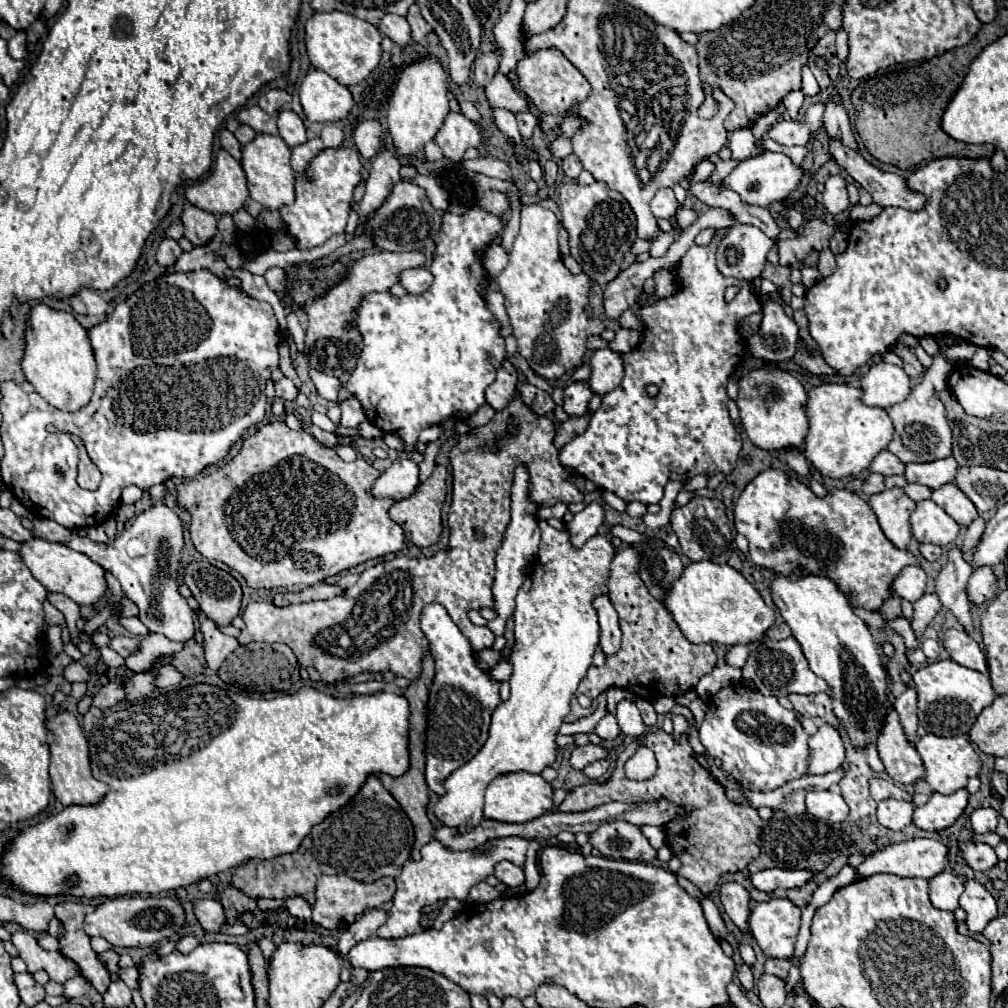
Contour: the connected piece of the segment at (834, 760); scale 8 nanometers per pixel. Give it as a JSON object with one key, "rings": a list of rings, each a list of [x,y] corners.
{"rings":[[[828,722],[822,724],[818,732],[810,736],[810,756],[808,758],[810,758],[808,774],[828,774],[844,764],[844,742],[840,738],[840,732],[832,724]]]}

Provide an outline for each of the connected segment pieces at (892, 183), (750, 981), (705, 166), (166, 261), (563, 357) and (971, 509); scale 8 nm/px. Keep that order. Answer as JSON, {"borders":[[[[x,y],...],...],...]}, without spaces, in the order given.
{"borders":[[[[830,138],[830,154],[862,188],[866,188],[872,194],[876,204],[880,204],[880,206],[900,206],[900,208],[906,208],[906,210],[912,210],[912,212],[924,210],[924,206],[926,206],[924,194],[920,194],[916,190],[910,190],[902,176],[876,168],[874,164],[866,162],[856,150],[852,150],[850,146],[844,146],[844,142],[840,142],[838,138]]],[[[742,964],[738,968],[738,980],[744,986],[744,990],[752,990],[754,988],[754,976],[752,976],[752,968],[748,964]]],[[[704,160],[704,162],[700,162],[700,164],[696,166],[696,170],[692,172],[690,180],[692,180],[692,182],[702,182],[704,178],[708,178],[708,176],[712,174],[712,170],[714,170],[714,164],[712,164],[710,160]]],[[[164,238],[156,250],[156,260],[162,268],[166,268],[166,266],[174,264],[180,254],[182,254],[182,248],[178,246],[178,242],[172,238]]],[[[538,204],[522,206],[520,232],[508,258],[508,266],[494,278],[494,282],[504,294],[504,306],[518,340],[518,354],[526,358],[538,376],[558,380],[582,362],[586,338],[604,330],[602,320],[588,320],[584,312],[590,278],[586,274],[572,276],[566,270],[558,252],[558,218],[552,210]]],[[[944,484],[942,488],[932,492],[932,500],[944,508],[962,528],[968,526],[976,516],[976,506],[970,502],[970,498],[956,486],[956,484]]]]}

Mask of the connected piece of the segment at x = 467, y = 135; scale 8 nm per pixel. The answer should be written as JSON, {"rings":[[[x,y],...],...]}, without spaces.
{"rings":[[[450,112],[434,136],[434,142],[442,148],[448,160],[458,164],[468,148],[478,148],[482,144],[482,136],[468,118],[460,112]]]}

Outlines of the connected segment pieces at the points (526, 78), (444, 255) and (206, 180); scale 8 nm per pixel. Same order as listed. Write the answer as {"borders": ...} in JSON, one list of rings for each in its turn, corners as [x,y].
{"borders":[[[[540,50],[534,56],[524,56],[518,66],[518,82],[520,82],[520,90],[540,108],[542,116],[542,130],[552,132],[556,130],[556,126],[566,118],[566,110],[574,104],[578,104],[580,100],[584,100],[590,94],[590,84],[588,80],[564,58],[562,52],[558,50]]],[[[456,168],[442,170],[440,180],[446,190],[454,196],[450,200],[452,206],[464,206],[464,214],[446,214],[442,216],[442,226],[438,234],[438,242],[434,248],[430,272],[434,276],[432,286],[424,294],[406,294],[404,298],[396,298],[392,294],[366,294],[358,308],[356,320],[348,328],[356,326],[362,334],[362,354],[356,360],[356,366],[346,382],[348,392],[362,404],[366,418],[380,428],[382,432],[396,434],[406,454],[416,450],[420,430],[428,426],[436,426],[442,420],[466,420],[474,416],[486,402],[484,390],[496,380],[496,370],[506,360],[504,338],[500,336],[502,324],[498,318],[486,308],[486,300],[482,296],[484,286],[490,282],[490,274],[482,264],[482,254],[504,228],[502,216],[496,216],[484,210],[476,196],[468,194],[460,198],[460,184],[464,184],[464,176]]],[[[218,150],[212,172],[188,184],[184,196],[190,204],[214,216],[222,212],[234,214],[248,200],[246,174],[238,160],[234,160],[226,150]]]]}

